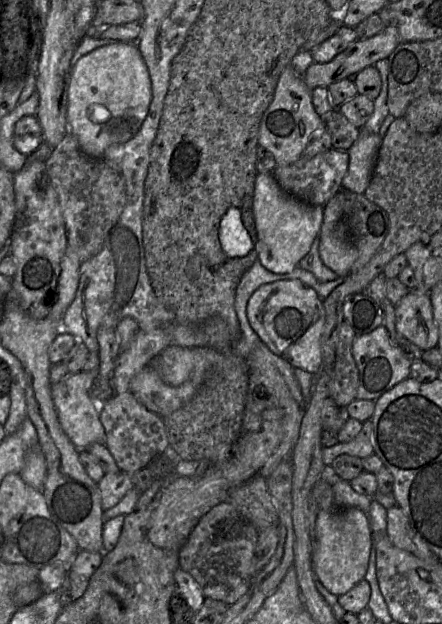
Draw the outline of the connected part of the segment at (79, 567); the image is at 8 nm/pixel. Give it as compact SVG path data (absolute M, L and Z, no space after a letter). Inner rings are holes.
M79 550L68 564L71 600L81 597L89 580L102 563L103 554Z

